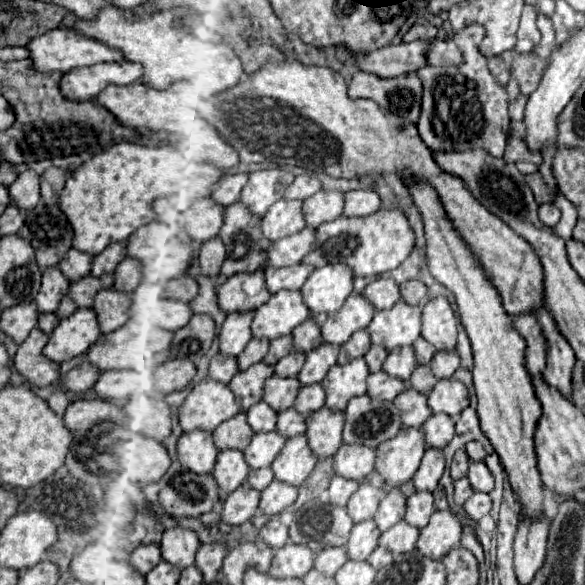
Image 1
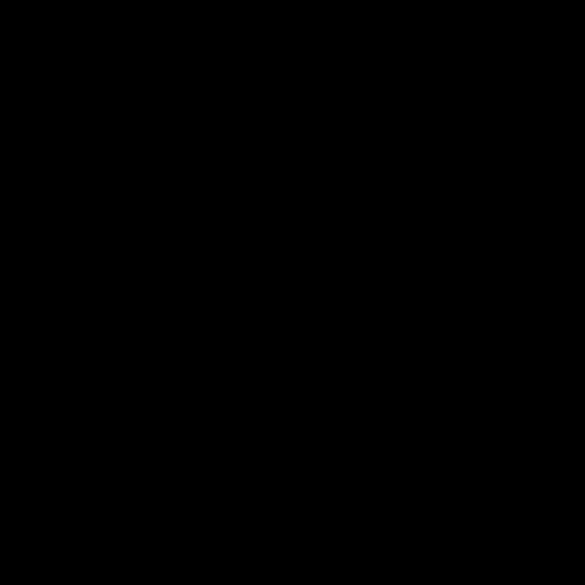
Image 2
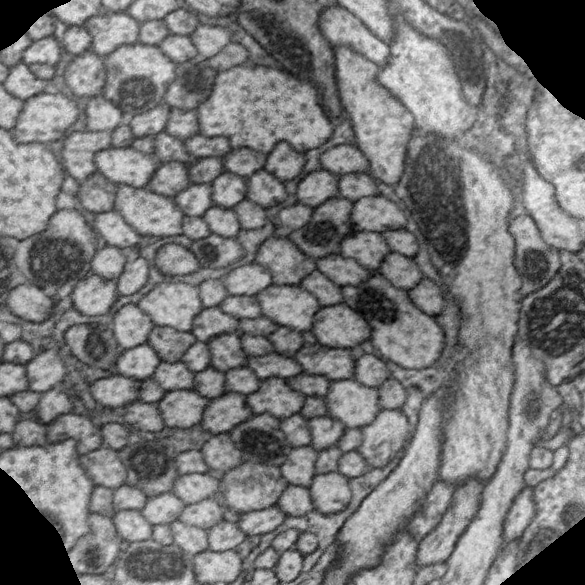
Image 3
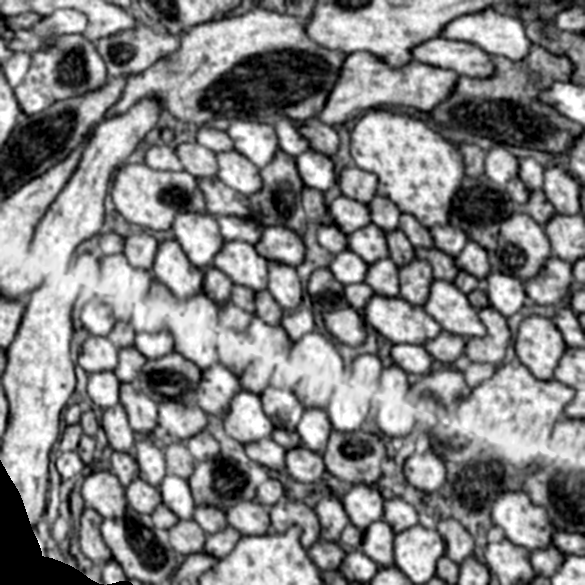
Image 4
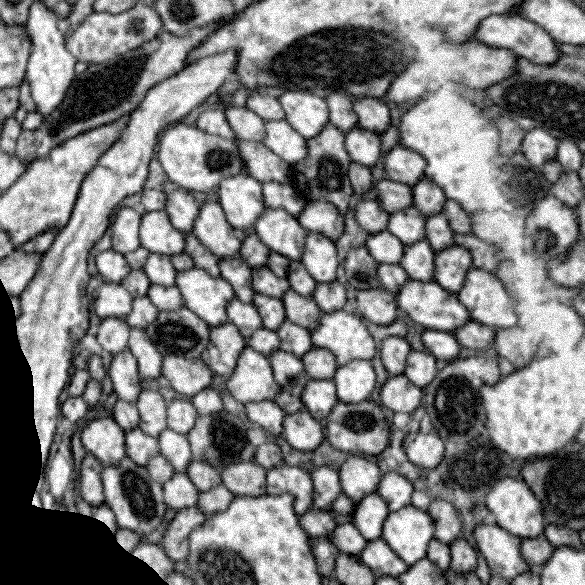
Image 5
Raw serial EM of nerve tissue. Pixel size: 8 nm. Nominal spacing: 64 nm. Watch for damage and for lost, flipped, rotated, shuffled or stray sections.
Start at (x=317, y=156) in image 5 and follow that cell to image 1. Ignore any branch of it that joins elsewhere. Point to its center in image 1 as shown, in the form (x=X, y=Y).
(x=246, y=248)

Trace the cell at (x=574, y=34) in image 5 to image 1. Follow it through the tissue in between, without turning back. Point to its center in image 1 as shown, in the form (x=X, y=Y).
(x=61, y=50)

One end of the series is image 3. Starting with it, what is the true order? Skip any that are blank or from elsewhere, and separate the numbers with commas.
3, 1, 4, 5

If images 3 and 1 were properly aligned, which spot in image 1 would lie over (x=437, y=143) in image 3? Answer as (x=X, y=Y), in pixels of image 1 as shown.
(x=241, y=101)

